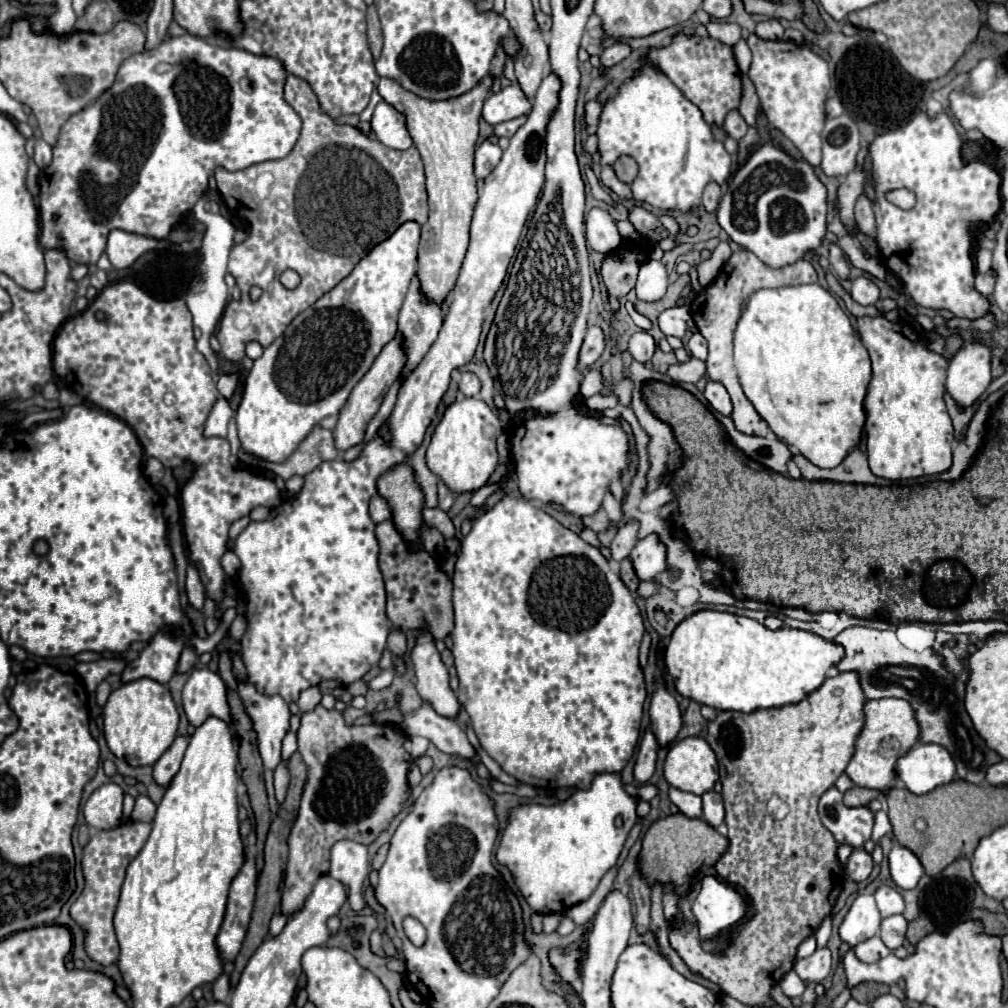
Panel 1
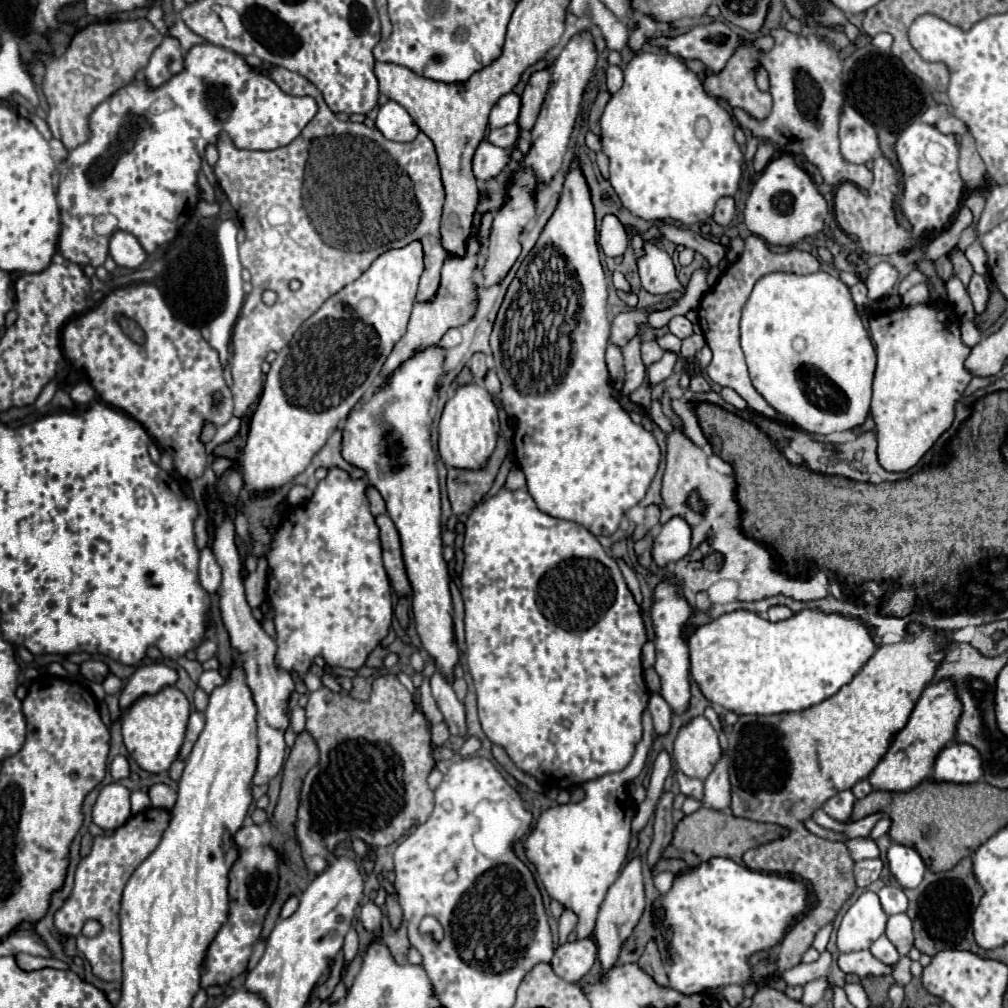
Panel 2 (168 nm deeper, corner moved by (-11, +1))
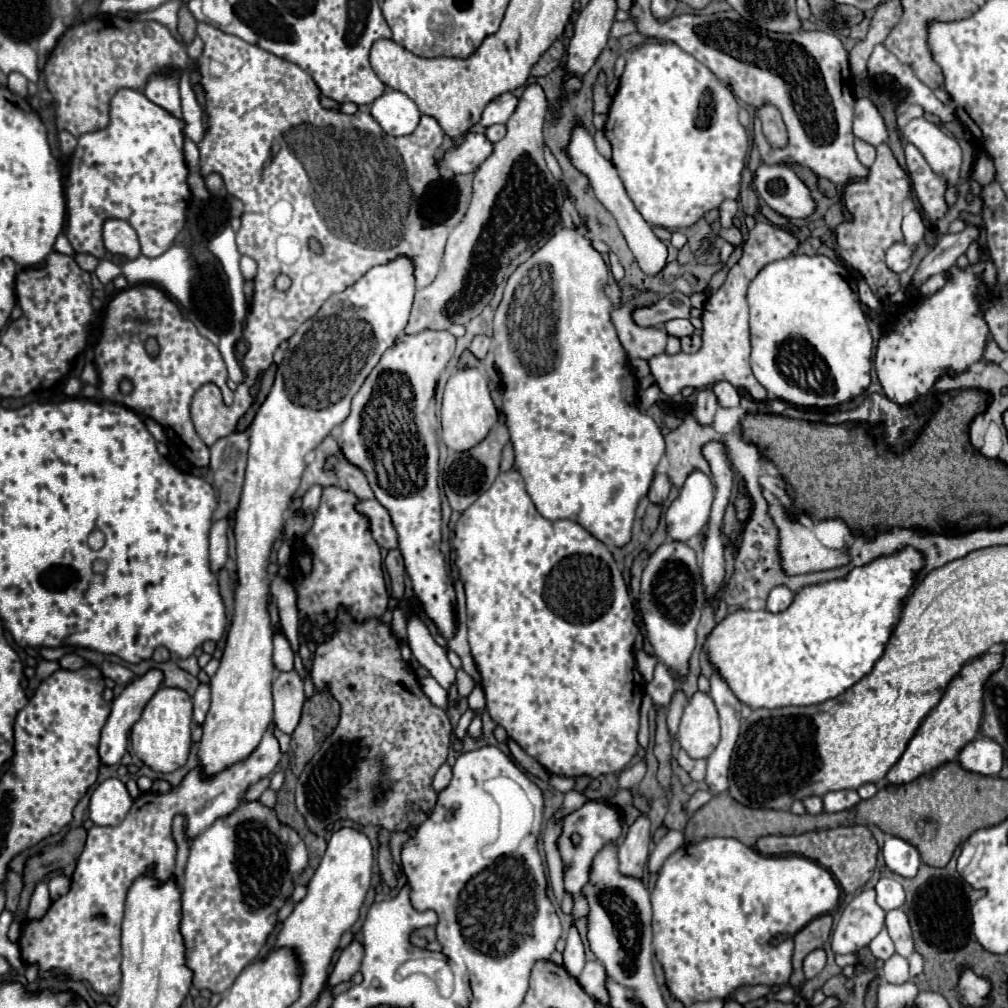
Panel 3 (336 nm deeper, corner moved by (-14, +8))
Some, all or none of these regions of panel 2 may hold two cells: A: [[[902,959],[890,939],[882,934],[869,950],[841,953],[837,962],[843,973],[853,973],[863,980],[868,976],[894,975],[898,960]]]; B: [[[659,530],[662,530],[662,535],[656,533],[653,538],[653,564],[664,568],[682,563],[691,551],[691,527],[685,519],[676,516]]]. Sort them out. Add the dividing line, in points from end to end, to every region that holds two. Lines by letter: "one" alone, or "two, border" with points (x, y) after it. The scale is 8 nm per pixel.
A: two, border (868, 950), (881, 962), (895, 966)
B: one

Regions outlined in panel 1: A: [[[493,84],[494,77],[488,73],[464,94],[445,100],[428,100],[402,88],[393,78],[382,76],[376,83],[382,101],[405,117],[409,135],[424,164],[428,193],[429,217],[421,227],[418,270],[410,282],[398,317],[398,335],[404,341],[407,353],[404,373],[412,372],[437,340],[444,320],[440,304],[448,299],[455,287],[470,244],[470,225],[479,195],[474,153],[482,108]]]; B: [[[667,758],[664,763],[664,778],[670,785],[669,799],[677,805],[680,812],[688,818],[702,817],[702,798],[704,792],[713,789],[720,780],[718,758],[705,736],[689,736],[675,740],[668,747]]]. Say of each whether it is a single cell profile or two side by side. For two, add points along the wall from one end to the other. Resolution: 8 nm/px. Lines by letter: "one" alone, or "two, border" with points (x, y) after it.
A: two, border (416, 274), (423, 293), (439, 305)
B: two, border (670, 786), (673, 785), (700, 796)

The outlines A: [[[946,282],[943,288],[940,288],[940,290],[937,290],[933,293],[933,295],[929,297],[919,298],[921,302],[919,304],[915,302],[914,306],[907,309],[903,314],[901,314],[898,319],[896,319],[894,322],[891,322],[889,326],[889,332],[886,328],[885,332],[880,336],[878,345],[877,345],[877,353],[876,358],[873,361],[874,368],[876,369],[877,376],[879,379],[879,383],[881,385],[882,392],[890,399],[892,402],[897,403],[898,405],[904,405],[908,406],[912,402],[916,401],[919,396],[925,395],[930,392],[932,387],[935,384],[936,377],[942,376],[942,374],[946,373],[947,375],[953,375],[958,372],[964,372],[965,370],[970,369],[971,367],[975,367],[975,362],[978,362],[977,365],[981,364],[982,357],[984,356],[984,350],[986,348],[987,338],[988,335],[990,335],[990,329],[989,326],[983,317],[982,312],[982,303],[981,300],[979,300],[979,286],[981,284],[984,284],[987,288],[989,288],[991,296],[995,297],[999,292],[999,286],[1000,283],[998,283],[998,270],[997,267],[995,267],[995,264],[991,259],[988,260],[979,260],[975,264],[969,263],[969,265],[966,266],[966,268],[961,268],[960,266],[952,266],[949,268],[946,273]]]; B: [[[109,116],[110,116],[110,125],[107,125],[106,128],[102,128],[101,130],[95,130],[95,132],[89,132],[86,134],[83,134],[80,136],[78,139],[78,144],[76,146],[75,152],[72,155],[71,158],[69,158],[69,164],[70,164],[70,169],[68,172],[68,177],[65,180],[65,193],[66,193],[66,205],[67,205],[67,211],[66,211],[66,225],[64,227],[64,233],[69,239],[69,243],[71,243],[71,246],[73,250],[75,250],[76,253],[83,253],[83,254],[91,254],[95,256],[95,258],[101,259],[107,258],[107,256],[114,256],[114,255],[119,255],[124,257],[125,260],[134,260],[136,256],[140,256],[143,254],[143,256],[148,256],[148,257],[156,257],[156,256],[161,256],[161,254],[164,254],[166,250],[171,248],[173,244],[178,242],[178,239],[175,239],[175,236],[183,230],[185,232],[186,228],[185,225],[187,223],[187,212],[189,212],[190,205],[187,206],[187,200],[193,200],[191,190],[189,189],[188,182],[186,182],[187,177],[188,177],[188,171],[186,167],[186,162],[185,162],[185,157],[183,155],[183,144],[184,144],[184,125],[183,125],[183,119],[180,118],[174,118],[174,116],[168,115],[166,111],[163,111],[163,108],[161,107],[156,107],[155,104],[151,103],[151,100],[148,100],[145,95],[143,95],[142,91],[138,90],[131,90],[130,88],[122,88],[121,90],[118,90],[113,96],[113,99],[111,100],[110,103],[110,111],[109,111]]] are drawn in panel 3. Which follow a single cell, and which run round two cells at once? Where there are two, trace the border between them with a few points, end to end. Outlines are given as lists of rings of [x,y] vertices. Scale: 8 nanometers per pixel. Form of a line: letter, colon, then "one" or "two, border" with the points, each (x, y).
A: one
B: two, border (141, 253), (131, 226), (122, 218), (109, 217), (101, 230), (102, 244), (108, 254)

